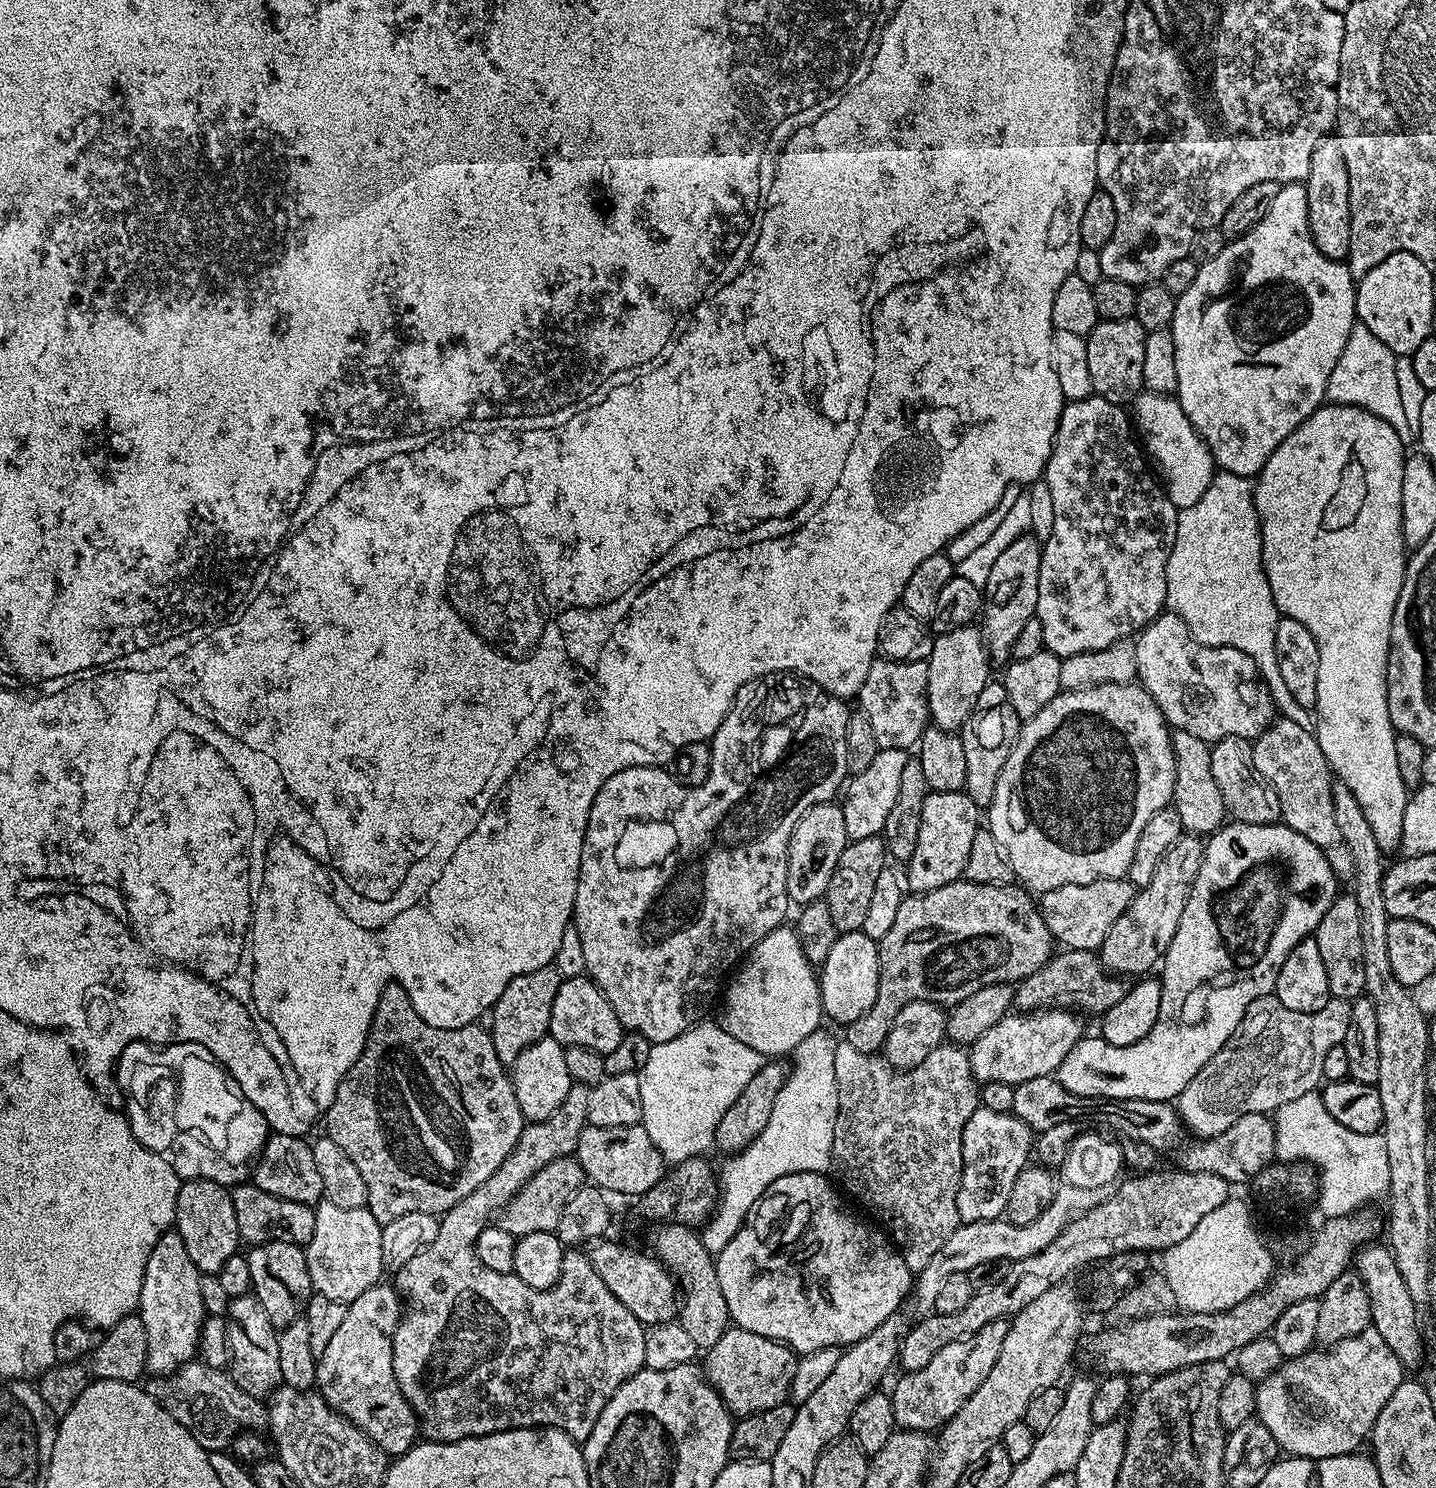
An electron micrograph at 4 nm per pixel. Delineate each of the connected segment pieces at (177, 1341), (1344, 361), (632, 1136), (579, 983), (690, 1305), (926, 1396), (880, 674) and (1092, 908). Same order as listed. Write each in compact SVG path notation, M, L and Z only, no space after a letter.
M169 1230L154 1242L154 1250L150 1250L150 1258L146 1258L146 1270L142 1278L142 1294L138 1315L146 1326L146 1354L148 1355L147 1371L153 1377L164 1378L176 1371L182 1364L195 1361L200 1347L200 1332L203 1330L206 1313L202 1302L200 1286L201 1272L190 1262L190 1254L186 1254L186 1242L175 1230Z
M1357 322L1350 330L1350 338L1346 338L1342 358L1338 358L1338 366L1330 370L1327 399L1334 404L1365 408L1370 414L1390 422L1390 426L1394 426L1398 438L1405 446L1413 443L1408 436L1411 428L1406 418L1398 357L1390 350L1390 346L1386 346L1386 342L1382 342L1382 338L1378 338L1378 334L1370 334L1370 330L1366 330L1362 323Z
M641 1123L631 1124L630 1126L594 1126L589 1124L587 1128L582 1130L582 1134L578 1138L578 1146L574 1155L582 1166L585 1177L595 1187L608 1194L617 1192L620 1196L639 1198L644 1193L649 1192L666 1174L664 1155L656 1149L654 1142L650 1142L650 1134L646 1134L646 1130Z
M587 975L575 976L569 980L561 979L558 994L554 997L554 1010L550 1010L549 1036L565 1046L586 1046L586 1050L607 1054L617 1049L625 1033L625 1028L618 1022L618 1014L614 1014L614 1006L610 1006L610 1002L606 1002L602 990L598 990L598 986L594 981L588 979Z
M664 1224L656 1232L655 1255L661 1264L678 1281L682 1289L682 1303L678 1308L678 1322L682 1330L690 1334L697 1349L706 1350L722 1338L730 1326L726 1298L722 1298L722 1286L718 1286L716 1261L713 1253L706 1250L703 1239L695 1227L687 1224Z
M1008 1320L989 1322L987 1326L982 1326L982 1330L970 1334L967 1340L942 1346L942 1350L938 1350L938 1354L934 1354L934 1358L930 1358L930 1362L926 1362L920 1370L904 1372L901 1380L890 1388L897 1429L932 1434L943 1428L947 1420L954 1418L966 1398L982 1386L986 1374L990 1374L990 1366L998 1362L1008 1326Z
M873 660L870 674L866 674L866 682L860 687L859 700L859 711L869 720L879 749L915 749L920 735L930 724L927 663L923 660Z
M1106 878L1089 884L1067 884L1043 893L1039 897L1038 907L1053 941L1060 940L1065 949L1077 948L1091 952L1099 950L1110 926L1122 918L1126 906L1135 898L1138 889L1127 878Z

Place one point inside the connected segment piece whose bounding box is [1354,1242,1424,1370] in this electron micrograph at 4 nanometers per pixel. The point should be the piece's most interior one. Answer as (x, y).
(1393, 1310)

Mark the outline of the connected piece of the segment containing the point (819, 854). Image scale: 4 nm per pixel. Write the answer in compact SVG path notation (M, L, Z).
M839 803L815 804L798 818L798 826L794 826L794 834L790 834L786 862L786 890L793 905L803 906L827 897L830 878L834 878L838 858L842 858L842 850L846 850L849 842L846 818L842 818Z

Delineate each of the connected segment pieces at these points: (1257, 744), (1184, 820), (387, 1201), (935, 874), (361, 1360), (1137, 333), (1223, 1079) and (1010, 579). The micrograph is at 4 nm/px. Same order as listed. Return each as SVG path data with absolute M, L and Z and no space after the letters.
M1277 719L1261 736L1256 737L1252 746L1252 766L1259 779L1276 791L1283 823L1310 838L1310 842L1322 849L1340 843L1332 797L1334 777L1312 728Z
M1175 730L1172 732L1172 749L1174 750L1172 804L1180 819L1181 829L1194 836L1207 837L1217 831L1226 820L1222 790L1218 790L1218 782L1214 782L1214 774L1210 770L1212 744L1202 738L1194 738L1194 734L1186 734L1186 730Z
M390 983L382 990L378 998L378 1006L374 1010L374 1018L370 1022L368 1037L364 1043L362 1054L354 1066L342 1078L338 1086L338 1094L334 1094L334 1102L330 1102L328 1111L322 1117L322 1124L325 1124L326 1134L342 1150L346 1150L346 1158L358 1166L358 1174L362 1174L362 1182L366 1182L366 1194L368 1195L367 1208L372 1211L374 1218L383 1226L394 1222L394 1218L402 1218L402 1214L414 1214L415 1212L430 1212L433 1214L443 1214L449 1212L451 1208L466 1194L478 1190L502 1162L514 1150L518 1138L522 1134L526 1121L522 1110L518 1110L518 1098L514 1094L514 1086L509 1069L498 1058L494 1051L494 1042L491 1032L482 1030L475 1024L467 1024L454 1030L445 1028L435 1028L426 1022L414 1010L412 1005L412 995L398 983Z
M929 791L925 802L922 803L922 820L918 833L918 844L914 849L914 854L906 862L906 868L908 868L908 880L906 876L906 884L913 893L919 894L922 892L929 892L930 890L938 890L942 886L946 886L950 882L961 879L964 875L964 867L966 866L966 858L970 858L970 846L974 843L974 834L982 826L982 812L981 809L976 807L974 801L968 797L967 792L934 792Z
M381 1282L370 1286L366 1294L358 1294L346 1307L346 1318L338 1326L338 1331L326 1345L326 1350L316 1361L316 1388L335 1412L342 1414L358 1430L362 1430L372 1441L395 1458L409 1452L418 1440L418 1421L410 1402L402 1394L398 1382L394 1378L394 1362L392 1361L392 1339L394 1330L400 1321L402 1301L400 1293L391 1283Z
M1135 318L1101 320L1086 337L1086 362L1089 363L1090 382L1095 395L1128 406L1135 401L1144 388L1142 357L1146 355L1148 333Z
M1274 994L1254 998L1222 1050L1218 1050L1218 1054L1214 1054L1214 1058L1210 1058L1210 1062L1206 1062L1206 1066L1202 1066L1202 1070L1190 1078L1186 1090L1180 1092L1178 1111L1183 1127L1187 1131L1189 1128L1196 1138L1217 1136L1222 1134L1222 1130L1230 1130L1230 1126L1234 1126L1242 1114L1272 1114L1286 1102L1301 1097L1307 1091L1319 1089L1322 1084L1322 1062L1332 1047L1343 1044L1351 1013L1349 1001L1335 998L1328 1000L1326 1006L1317 1012L1286 1010L1286 1006L1282 1006Z
M1019 536L994 561L990 578L982 589L982 615L978 624L984 635L988 659L993 665L1004 666L1012 660L1012 647L1026 622L1034 619L1038 606L1038 570L1042 566L1042 544L1035 536Z

